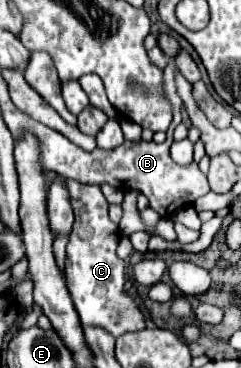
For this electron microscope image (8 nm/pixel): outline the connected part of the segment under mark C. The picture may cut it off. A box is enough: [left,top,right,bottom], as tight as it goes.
[65,179,147,337]

